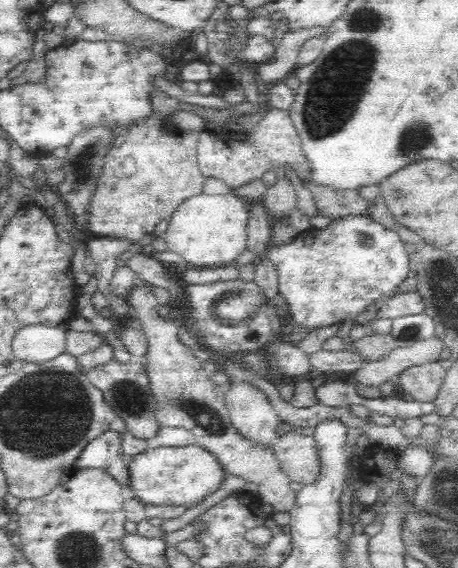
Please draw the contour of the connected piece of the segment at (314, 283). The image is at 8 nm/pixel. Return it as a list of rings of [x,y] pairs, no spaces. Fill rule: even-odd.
[[[368,213],[333,220],[325,229],[310,227],[288,244],[274,245],[271,241],[265,257],[277,268],[278,293],[289,307],[289,316],[285,321],[310,330],[343,324],[347,319],[354,321],[369,305],[377,303],[379,307],[399,293],[397,289],[410,271],[409,256],[399,234],[376,222]]]

